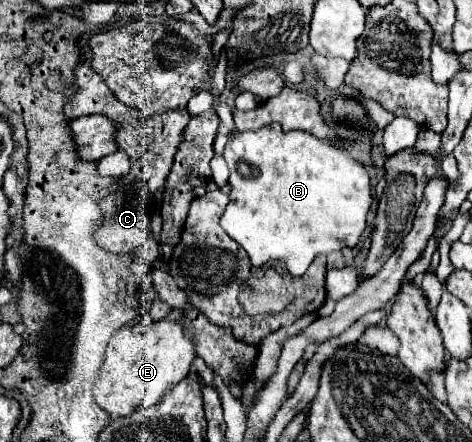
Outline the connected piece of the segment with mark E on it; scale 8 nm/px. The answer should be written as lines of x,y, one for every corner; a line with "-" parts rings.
161,319
151,325
139,323
123,327
107,345
105,361
93,385
93,399
111,417
127,417
141,403
143,407
151,407
187,377
193,357
193,343
183,335
183,325
179,321

